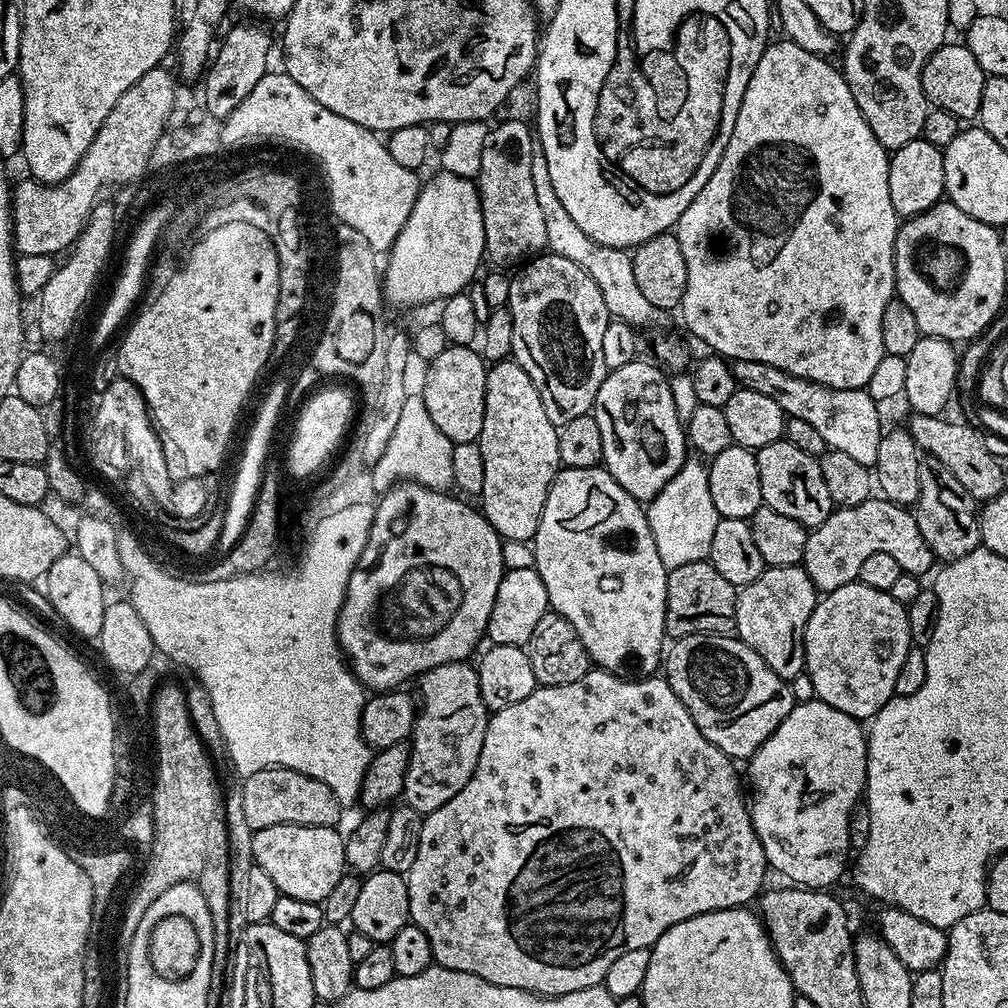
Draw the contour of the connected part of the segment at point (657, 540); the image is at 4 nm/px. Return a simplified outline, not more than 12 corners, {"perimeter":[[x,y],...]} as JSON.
{"perimeter":[[699,459],[647,505],[665,568],[708,560],[722,518]]}

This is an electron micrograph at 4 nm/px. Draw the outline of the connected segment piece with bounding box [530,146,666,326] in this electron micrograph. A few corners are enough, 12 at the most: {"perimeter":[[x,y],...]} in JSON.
{"perimeter":[[544,151],[530,158],[547,251],[570,258],[609,317],[660,324],[638,290],[631,255],[602,246],[566,214]]}

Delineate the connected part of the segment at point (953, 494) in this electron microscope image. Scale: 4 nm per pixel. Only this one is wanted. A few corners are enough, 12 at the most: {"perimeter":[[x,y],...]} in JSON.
{"perimeter":[[921,459],[914,515],[940,562],[981,547],[978,502]]}

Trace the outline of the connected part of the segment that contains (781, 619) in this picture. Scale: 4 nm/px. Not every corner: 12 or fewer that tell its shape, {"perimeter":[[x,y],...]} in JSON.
{"perimeter":[[800,564],[736,593],[735,635],[791,681],[818,593]]}

